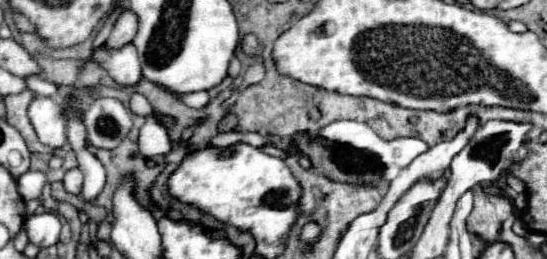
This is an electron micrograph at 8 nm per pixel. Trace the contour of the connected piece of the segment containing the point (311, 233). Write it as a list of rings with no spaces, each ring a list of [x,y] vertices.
[[[307,223],[307,225],[303,225],[301,239],[303,239],[305,243],[315,243],[319,235],[321,235],[321,229],[317,229],[317,225],[313,225],[313,223]]]

